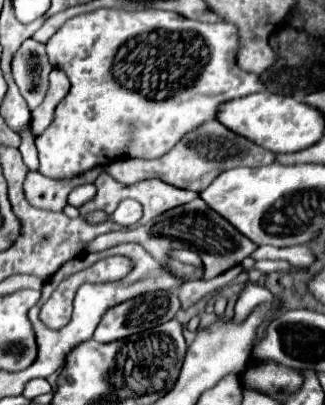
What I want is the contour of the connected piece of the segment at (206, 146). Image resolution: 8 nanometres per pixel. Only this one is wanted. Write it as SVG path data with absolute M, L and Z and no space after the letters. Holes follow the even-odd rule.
M211 120L209 124L203 124L201 128L197 128L197 132L189 132L189 136L185 136L171 152L167 152L165 156L157 158L157 160L133 160L133 158L125 158L125 160L115 160L109 166L101 166L101 168L93 168L93 172L85 172L85 176L77 176L75 180L75 188L81 184L89 184L93 182L103 170L107 170L117 182L121 184L135 184L141 180L149 180L149 178L159 178L175 188L189 188L189 190L205 190L207 184L211 184L223 170L231 170L237 166L263 166L263 164L273 164L275 162L275 152L269 152L261 146L257 146L255 142L247 140L245 136L239 136L235 132L231 132L229 128L225 128L221 122ZM205 156L221 156L221 160L209 160Z

